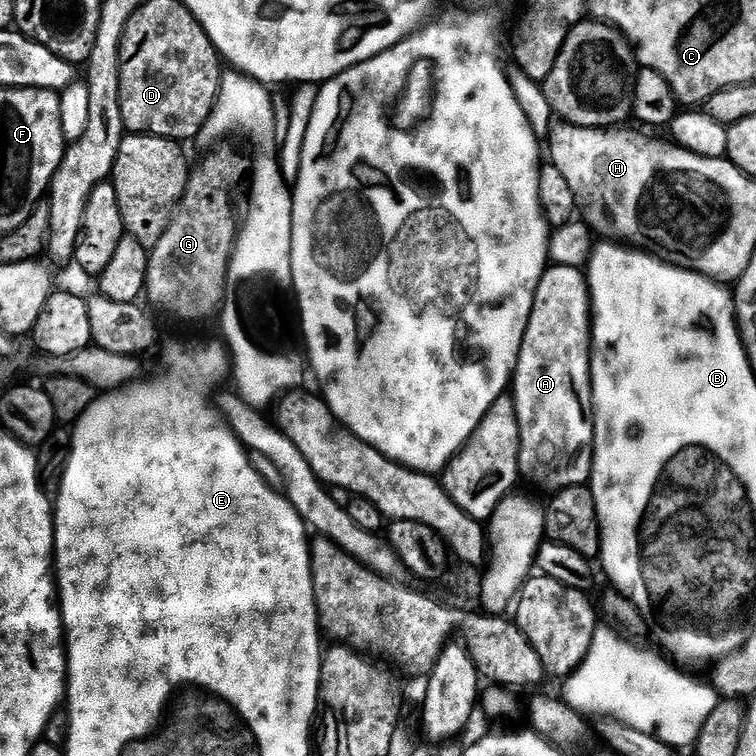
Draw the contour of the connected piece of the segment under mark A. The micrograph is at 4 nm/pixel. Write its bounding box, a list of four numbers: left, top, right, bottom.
[510,266,592,494]

